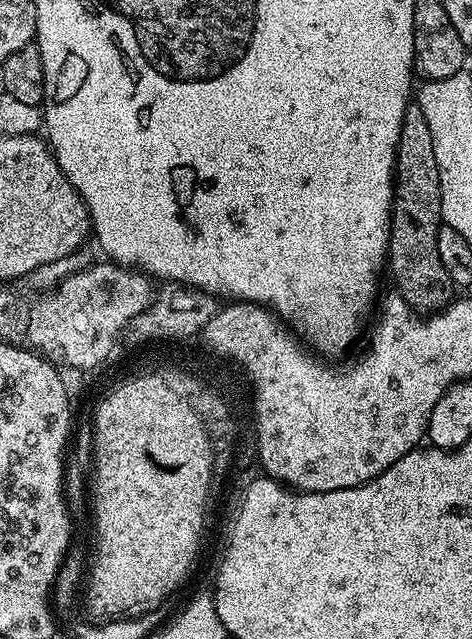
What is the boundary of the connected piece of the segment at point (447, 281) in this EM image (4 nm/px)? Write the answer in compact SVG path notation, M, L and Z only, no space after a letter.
M416 102L410 103L399 134L397 162L393 170L393 213L389 219L387 268L393 271L396 291L418 314L440 313L455 296L455 286L451 278L447 278L447 270L443 270L443 261L439 258L439 230L443 221L434 141L420 106Z

